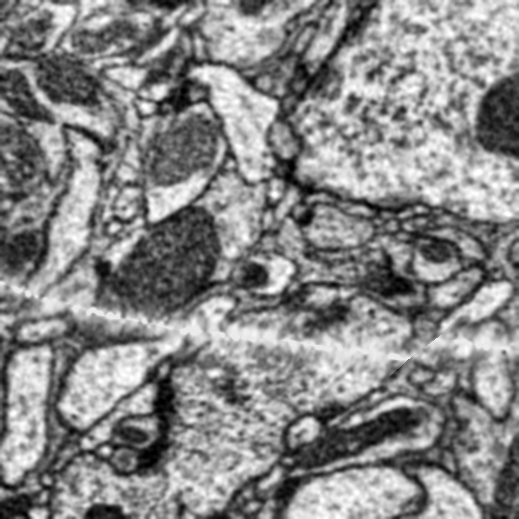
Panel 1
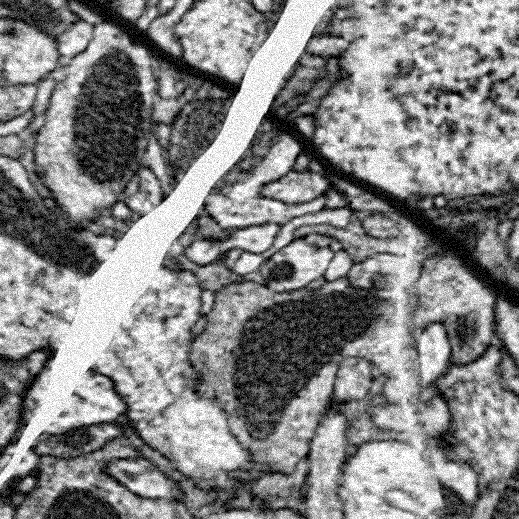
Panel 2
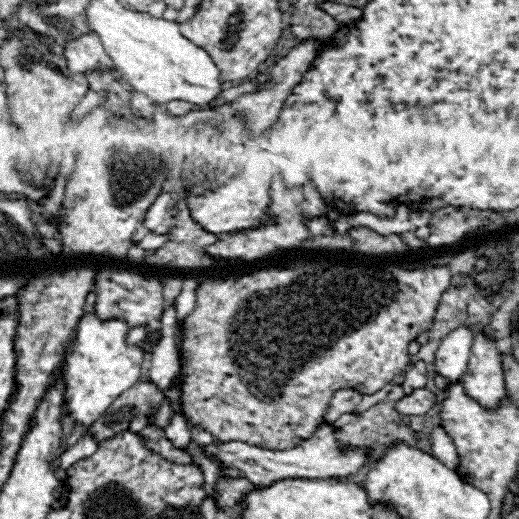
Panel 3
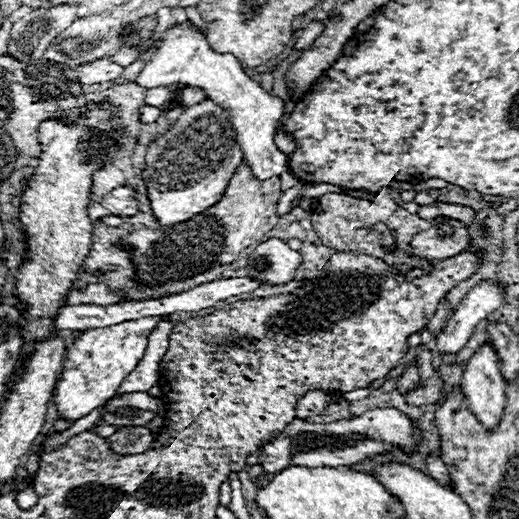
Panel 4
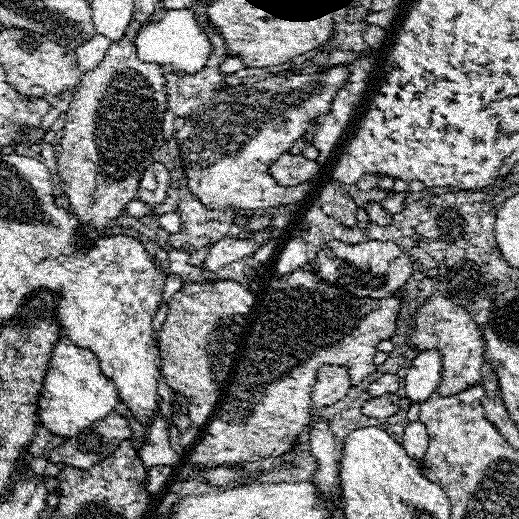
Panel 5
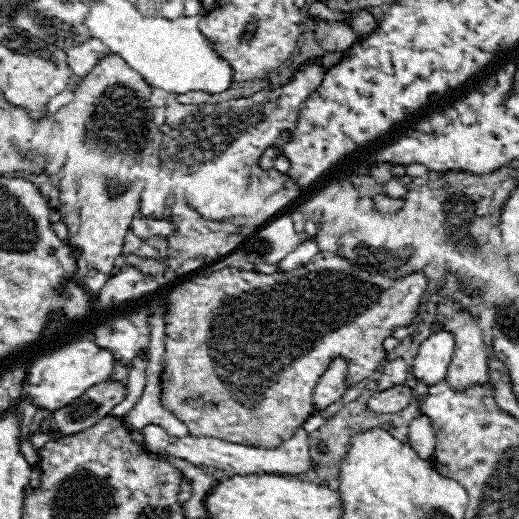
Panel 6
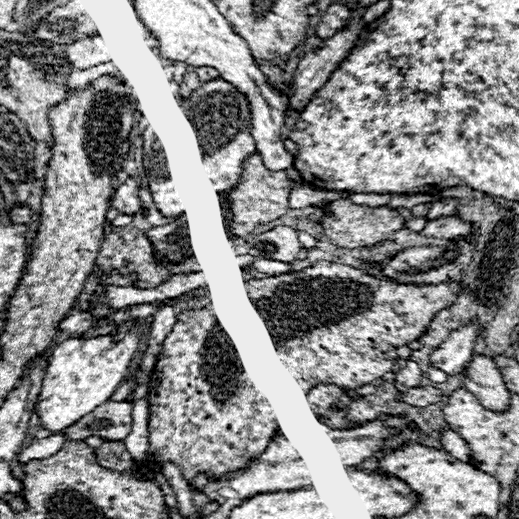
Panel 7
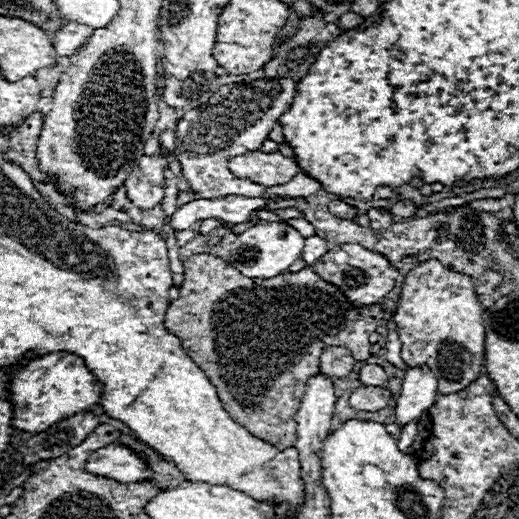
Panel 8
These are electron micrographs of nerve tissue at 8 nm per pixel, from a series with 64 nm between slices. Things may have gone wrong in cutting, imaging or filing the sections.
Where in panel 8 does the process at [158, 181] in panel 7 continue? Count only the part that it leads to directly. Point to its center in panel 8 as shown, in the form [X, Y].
[238, 119]

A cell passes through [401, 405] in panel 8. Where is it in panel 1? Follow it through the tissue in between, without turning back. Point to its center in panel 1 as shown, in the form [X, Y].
[480, 304]

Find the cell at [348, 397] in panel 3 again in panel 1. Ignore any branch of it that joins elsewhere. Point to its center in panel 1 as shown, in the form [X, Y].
[305, 430]

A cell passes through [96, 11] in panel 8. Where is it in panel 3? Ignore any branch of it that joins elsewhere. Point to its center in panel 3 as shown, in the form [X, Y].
[154, 56]

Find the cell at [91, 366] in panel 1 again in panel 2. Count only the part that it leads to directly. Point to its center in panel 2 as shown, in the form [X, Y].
[82, 400]

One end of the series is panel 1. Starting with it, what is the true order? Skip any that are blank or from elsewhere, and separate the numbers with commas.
1, 4, 7, 3, 6, 5, 2, 8

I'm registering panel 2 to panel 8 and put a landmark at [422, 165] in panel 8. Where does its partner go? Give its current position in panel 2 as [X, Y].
[426, 173]

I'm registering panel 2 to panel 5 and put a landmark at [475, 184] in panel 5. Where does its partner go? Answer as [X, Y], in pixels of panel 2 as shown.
[504, 193]

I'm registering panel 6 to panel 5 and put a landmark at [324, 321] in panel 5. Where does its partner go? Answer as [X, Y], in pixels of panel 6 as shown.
[337, 299]

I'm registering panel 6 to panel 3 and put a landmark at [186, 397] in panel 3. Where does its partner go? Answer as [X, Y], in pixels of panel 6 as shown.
[165, 395]

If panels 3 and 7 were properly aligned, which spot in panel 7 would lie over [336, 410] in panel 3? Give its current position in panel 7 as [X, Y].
[321, 400]

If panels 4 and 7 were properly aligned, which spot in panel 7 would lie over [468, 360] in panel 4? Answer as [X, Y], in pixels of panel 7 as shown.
[468, 375]

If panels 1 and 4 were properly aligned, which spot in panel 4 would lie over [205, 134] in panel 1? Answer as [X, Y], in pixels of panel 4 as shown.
[215, 139]

